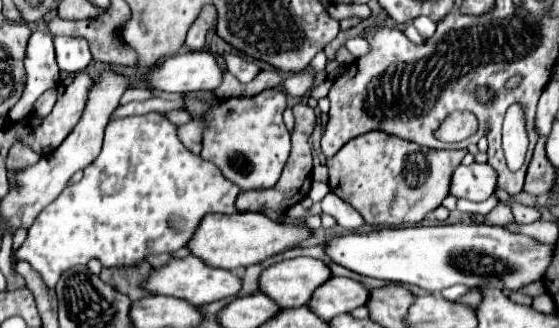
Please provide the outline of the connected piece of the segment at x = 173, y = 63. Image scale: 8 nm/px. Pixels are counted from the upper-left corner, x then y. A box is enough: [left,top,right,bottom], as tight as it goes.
[147,49,223,91]

